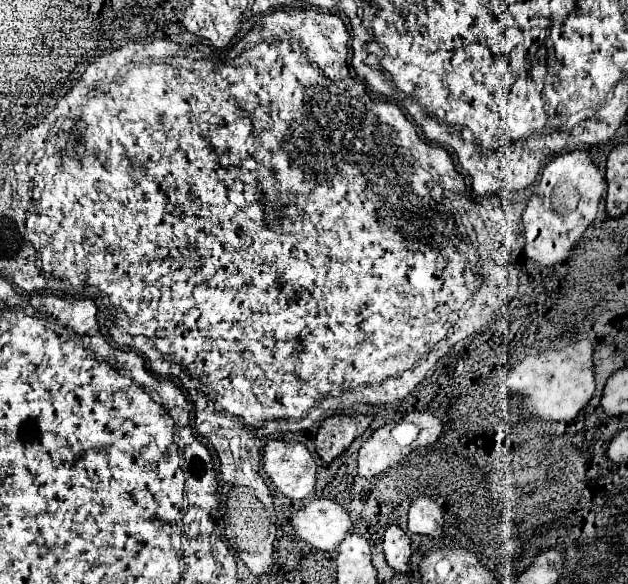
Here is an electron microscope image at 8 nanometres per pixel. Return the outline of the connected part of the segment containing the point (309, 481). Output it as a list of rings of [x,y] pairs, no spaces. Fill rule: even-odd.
[[[271,440],[265,446],[263,468],[279,492],[291,500],[303,500],[315,488],[317,464],[301,442]]]

